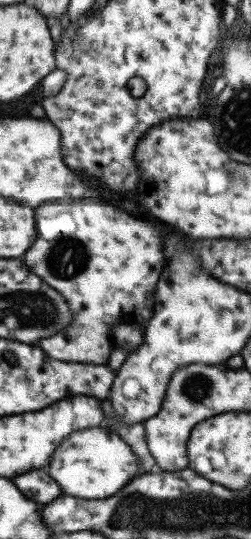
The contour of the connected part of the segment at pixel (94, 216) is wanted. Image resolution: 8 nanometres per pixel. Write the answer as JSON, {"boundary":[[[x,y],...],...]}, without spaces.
{"boundary":[[[71,200],[70,203],[42,205],[36,209],[38,241],[25,253],[25,263],[33,273],[57,289],[68,301],[74,321],[62,334],[39,342],[50,357],[60,361],[104,365],[109,363],[114,347],[112,328],[120,322],[147,324],[155,313],[154,293],[166,269],[166,239],[162,227],[146,221],[136,221],[120,208],[102,205],[98,200]]]}

